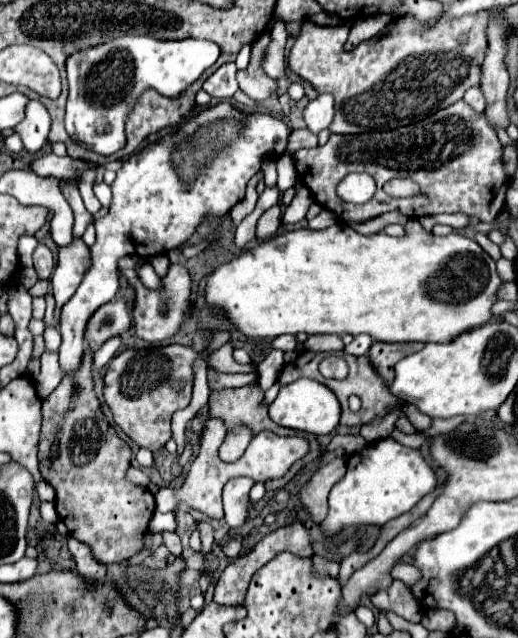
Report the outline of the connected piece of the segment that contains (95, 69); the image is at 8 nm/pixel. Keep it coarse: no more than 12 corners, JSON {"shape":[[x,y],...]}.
{"shape":[[117,35],[77,51],[65,129],[99,155],[125,147],[145,89],[179,99],[213,41]]}

